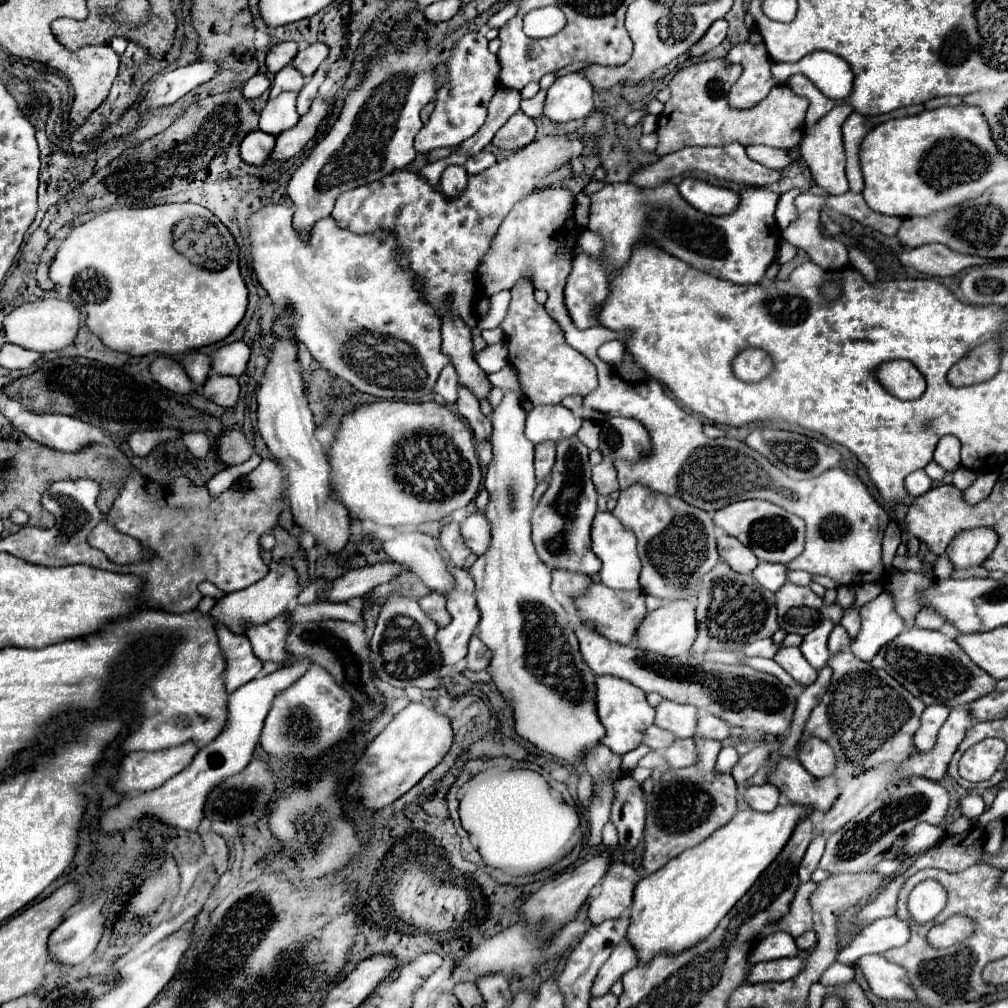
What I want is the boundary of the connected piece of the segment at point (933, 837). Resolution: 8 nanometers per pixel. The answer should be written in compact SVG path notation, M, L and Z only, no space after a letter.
M926 822L919 823L914 831L910 841L906 841L906 845L902 847L902 851L898 851L898 855L894 857L896 861L904 861L912 855L916 855L922 849L932 847L934 843L938 843L944 837L944 831L940 827L932 826Z

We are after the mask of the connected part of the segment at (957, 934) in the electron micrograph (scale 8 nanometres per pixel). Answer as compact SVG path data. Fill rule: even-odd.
M954 915L954 917L946 919L944 923L934 925L934 927L930 929L930 933L928 933L928 943L930 943L932 947L944 949L944 947L954 945L956 941L966 939L970 933L972 933L972 923L970 923L970 919L966 919L966 917L962 917L962 915Z

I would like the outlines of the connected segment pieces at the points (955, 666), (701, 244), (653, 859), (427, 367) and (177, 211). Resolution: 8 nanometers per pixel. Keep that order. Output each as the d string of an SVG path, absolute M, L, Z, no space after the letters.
M912 627L902 631L892 643L884 645L872 659L872 665L888 671L902 687L906 687L914 697L922 699L926 705L946 705L950 709L968 705L974 699L988 695L994 689L996 679L990 679L986 671L970 661L970 657L940 631L926 631Z
M630 181L604 185L592 195L588 223L588 229L604 239L604 249L598 257L580 253L574 259L572 273L564 289L564 303L574 325L578 329L596 325L598 305L602 305L610 295L612 273L630 261L632 251L640 243L654 243L668 255L716 279L732 283L758 283L766 273L766 267L774 261L780 241L778 225L774 221L776 201L778 193L766 187L746 187L740 191L736 211L714 217L688 205L670 181L652 189L640 189Z
M698 741L698 761L684 769L668 769L660 781L654 783L650 795L644 793L646 801L646 839L642 867L646 873L658 871L670 859L682 851L702 843L718 827L726 825L738 811L738 793L732 775L716 773L716 757L720 741Z
M266 205L262 207L258 213L252 215L250 219L250 241L252 241L252 263L254 263L254 273L260 281L260 285L268 291L268 297L274 303L274 311L276 315L284 317L284 315L292 315L298 313L298 319L292 323L292 337L298 343L304 343L312 357L320 363L322 369L330 371L332 375L348 381L352 387L356 387L362 393L370 393L374 397L382 397L382 399L406 399L406 401L416 401L422 399L424 395L428 395L440 375L440 371L448 365L446 355L440 353L440 319L434 313L434 309L430 305L426 305L420 297L420 293L416 289L412 289L412 281L414 275L410 275L408 271L404 271L402 267L396 265L394 257L394 247L396 247L396 239L390 233L374 233L374 235L354 235L350 231L342 231L340 227L336 227L332 216L325 217L317 221L310 233L308 241L300 239L298 231L292 225L292 215L294 211L290 207L284 205Z
M172 203L172 205L158 205L158 207L148 207L148 209L114 209L114 211L108 211L108 213L102 213L98 217L90 219L84 225L78 225L60 245L60 249L52 261L52 267L50 267L50 279L56 285L70 287L72 303L84 307L88 329L94 335L98 335L106 347L134 355L134 357L144 357L144 355L154 355L154 353L174 357L174 355L182 355L186 351L194 351L194 349L224 341L244 319L246 305L248 305L248 289L240 275L238 245L236 245L232 233L206 207L194 205L194 203Z

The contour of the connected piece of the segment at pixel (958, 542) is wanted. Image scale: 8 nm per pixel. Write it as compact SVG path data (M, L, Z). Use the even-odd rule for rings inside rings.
M974 527L960 531L948 545L946 555L956 565L956 569L980 565L996 547L998 535L990 527Z

